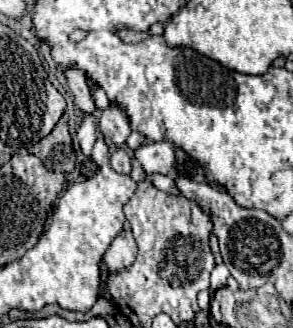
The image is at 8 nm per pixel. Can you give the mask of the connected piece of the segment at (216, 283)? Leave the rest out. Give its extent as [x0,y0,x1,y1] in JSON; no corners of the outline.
[211,264,229,290]

